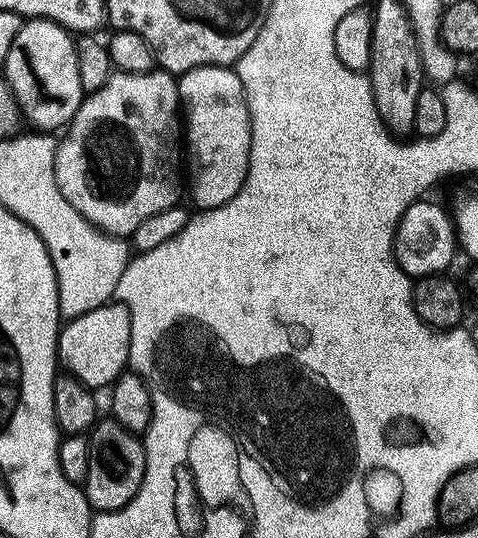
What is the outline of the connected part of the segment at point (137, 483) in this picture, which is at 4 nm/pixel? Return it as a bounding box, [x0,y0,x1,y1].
[85,420,149,514]

